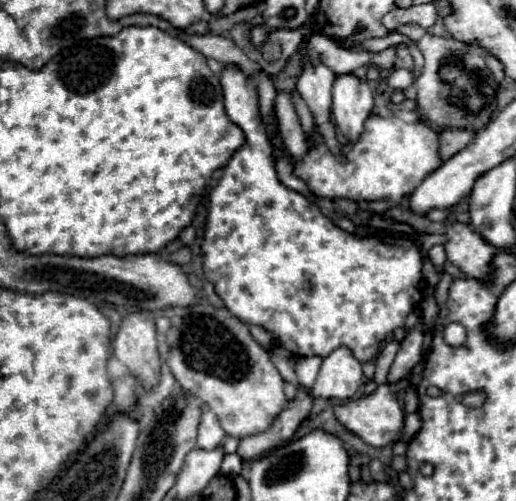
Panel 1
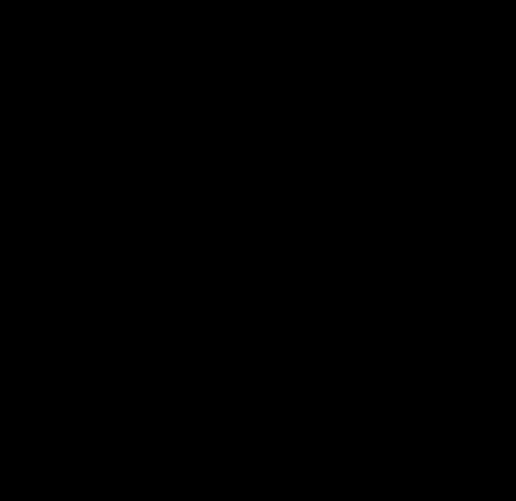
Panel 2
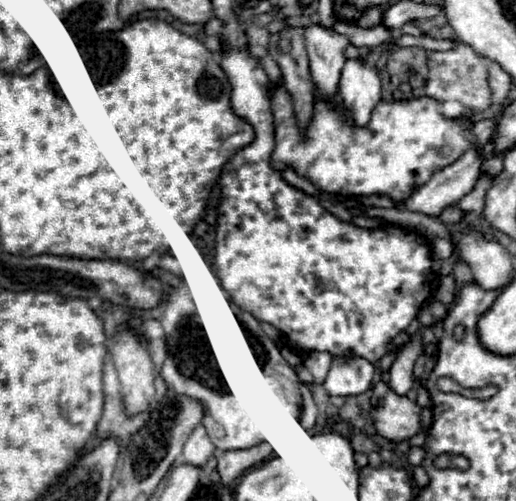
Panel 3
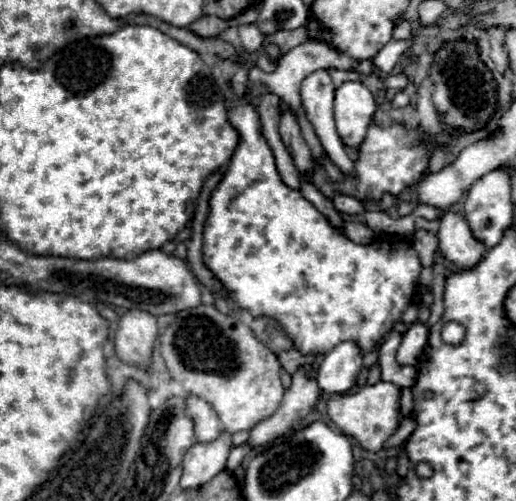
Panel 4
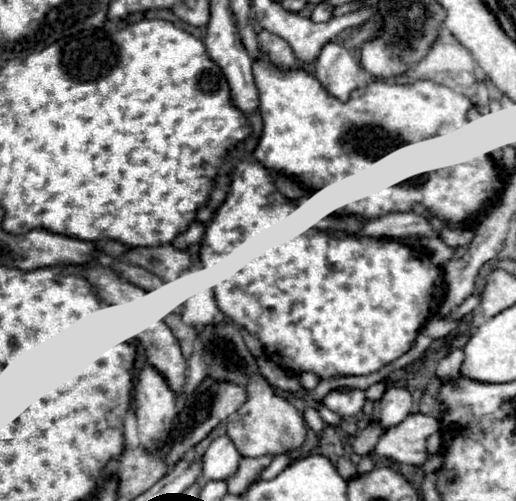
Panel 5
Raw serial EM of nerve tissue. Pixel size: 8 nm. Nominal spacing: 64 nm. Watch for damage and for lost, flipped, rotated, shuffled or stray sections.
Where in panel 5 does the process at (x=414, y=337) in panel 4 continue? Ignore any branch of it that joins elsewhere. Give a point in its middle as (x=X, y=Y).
(x=396, y=404)

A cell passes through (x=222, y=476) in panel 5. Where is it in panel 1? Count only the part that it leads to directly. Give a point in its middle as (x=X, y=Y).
(x=210, y=435)

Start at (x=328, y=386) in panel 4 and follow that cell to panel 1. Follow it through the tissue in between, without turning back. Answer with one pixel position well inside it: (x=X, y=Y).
(x=341, y=373)

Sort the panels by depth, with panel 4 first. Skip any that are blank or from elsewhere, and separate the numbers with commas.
4, 1, 3, 5

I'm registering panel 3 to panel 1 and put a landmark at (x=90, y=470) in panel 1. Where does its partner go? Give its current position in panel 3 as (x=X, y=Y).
(x=78, y=478)

